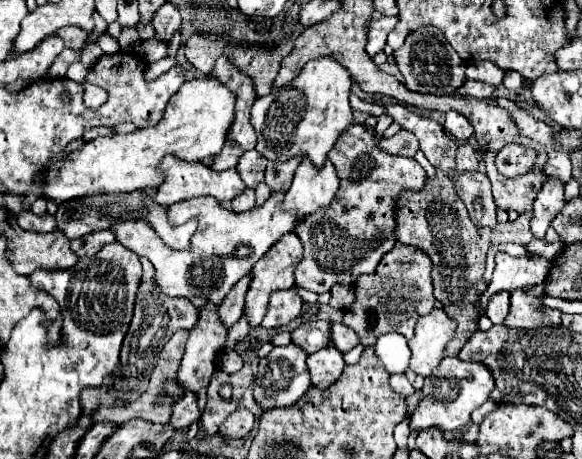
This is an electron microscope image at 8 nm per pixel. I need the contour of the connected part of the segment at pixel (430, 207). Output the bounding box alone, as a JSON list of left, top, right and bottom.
[397,172,533,356]

